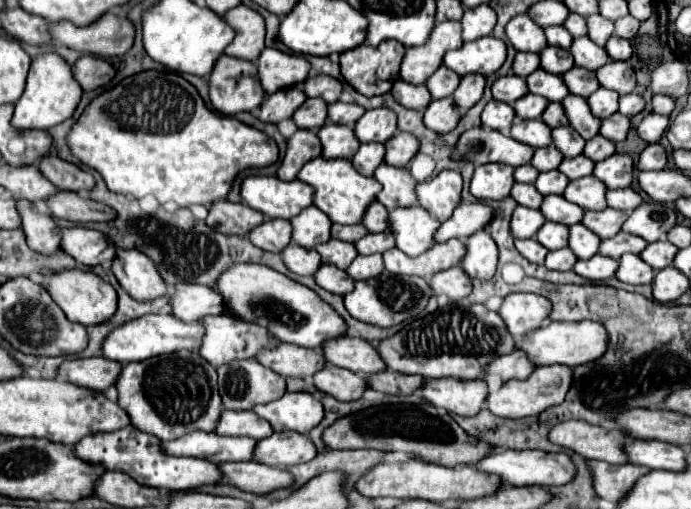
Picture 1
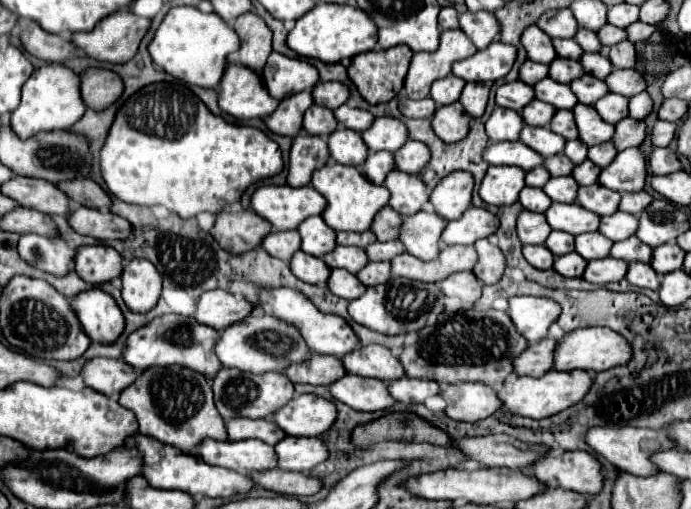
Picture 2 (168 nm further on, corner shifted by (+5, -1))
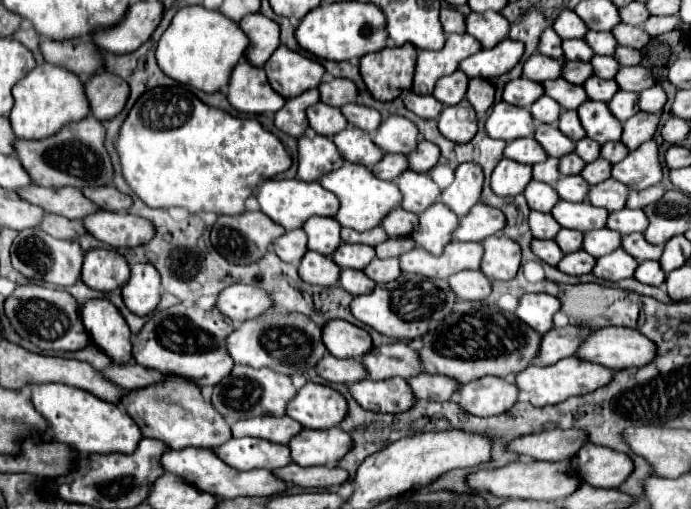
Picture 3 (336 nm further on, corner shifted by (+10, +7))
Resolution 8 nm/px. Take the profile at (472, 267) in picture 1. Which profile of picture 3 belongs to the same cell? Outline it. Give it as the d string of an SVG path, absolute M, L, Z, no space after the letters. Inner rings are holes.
M490 235L482 241L484 257L480 271L490 279L512 279L520 267L520 247L504 235Z

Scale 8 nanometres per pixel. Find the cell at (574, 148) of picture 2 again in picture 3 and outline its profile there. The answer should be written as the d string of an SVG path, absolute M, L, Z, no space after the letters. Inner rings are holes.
M584 137L584 139L576 141L576 149L574 149L574 153L576 153L582 161L588 163L588 161L594 161L594 159L600 157L600 145L598 145L596 141Z

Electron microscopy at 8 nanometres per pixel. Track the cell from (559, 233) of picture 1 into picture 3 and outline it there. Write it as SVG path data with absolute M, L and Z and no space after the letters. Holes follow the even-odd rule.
M560 229L560 231L556 233L554 241L558 243L558 247L560 247L564 253L572 253L572 251L582 249L582 245L580 245L580 241L582 241L582 233L580 233L580 231Z

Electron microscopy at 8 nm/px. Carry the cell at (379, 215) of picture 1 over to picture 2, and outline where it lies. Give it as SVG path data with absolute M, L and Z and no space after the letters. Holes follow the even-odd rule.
M387 205L377 213L371 225L371 231L377 235L379 241L391 241L391 239L397 239L397 233L401 231L401 221L403 217Z

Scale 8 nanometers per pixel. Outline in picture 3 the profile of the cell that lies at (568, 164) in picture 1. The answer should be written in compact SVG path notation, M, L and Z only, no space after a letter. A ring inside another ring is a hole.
M596 159L596 161L592 161L592 163L586 163L584 165L584 169L582 169L582 173L580 173L580 177L586 181L586 183L590 183L590 185L596 185L596 183L600 183L600 181L606 181L608 177L610 177L610 163L608 161L604 161L604 159Z

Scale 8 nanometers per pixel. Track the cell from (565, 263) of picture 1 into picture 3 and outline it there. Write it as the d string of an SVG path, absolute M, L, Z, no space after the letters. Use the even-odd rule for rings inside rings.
M582 249L580 251L574 251L574 253L568 253L562 257L562 261L558 263L558 269L562 273L568 273L568 275L584 275L584 273L590 273L592 271L592 265L594 265L594 257L584 253Z

